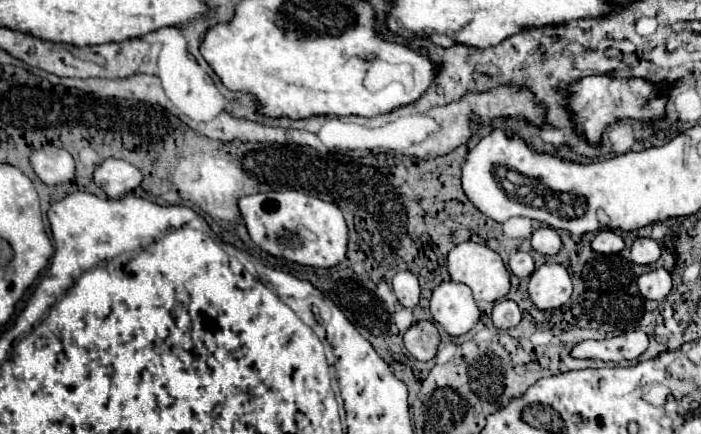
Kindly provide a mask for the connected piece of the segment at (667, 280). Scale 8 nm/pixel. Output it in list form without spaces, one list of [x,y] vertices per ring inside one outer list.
[[[654,269],[638,279],[638,287],[646,299],[662,301],[672,289],[672,277],[666,269]]]

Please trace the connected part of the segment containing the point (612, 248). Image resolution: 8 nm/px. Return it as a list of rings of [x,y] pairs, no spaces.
[[[604,229],[604,231],[600,231],[600,233],[594,237],[592,249],[594,249],[596,253],[604,253],[604,255],[608,255],[608,253],[620,253],[620,251],[624,249],[624,239],[622,239],[618,233]]]

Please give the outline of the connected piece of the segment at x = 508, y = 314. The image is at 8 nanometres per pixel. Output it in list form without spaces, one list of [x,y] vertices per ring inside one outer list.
[[[502,299],[494,305],[492,309],[492,321],[498,329],[510,329],[510,327],[516,327],[522,319],[522,311],[520,307],[510,301],[510,299]]]

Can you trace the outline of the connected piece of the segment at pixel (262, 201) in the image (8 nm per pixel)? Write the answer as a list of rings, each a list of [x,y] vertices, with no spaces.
[[[270,191],[240,199],[240,213],[250,239],[266,253],[304,267],[328,269],[346,257],[348,227],[342,211],[322,199],[298,191]]]

